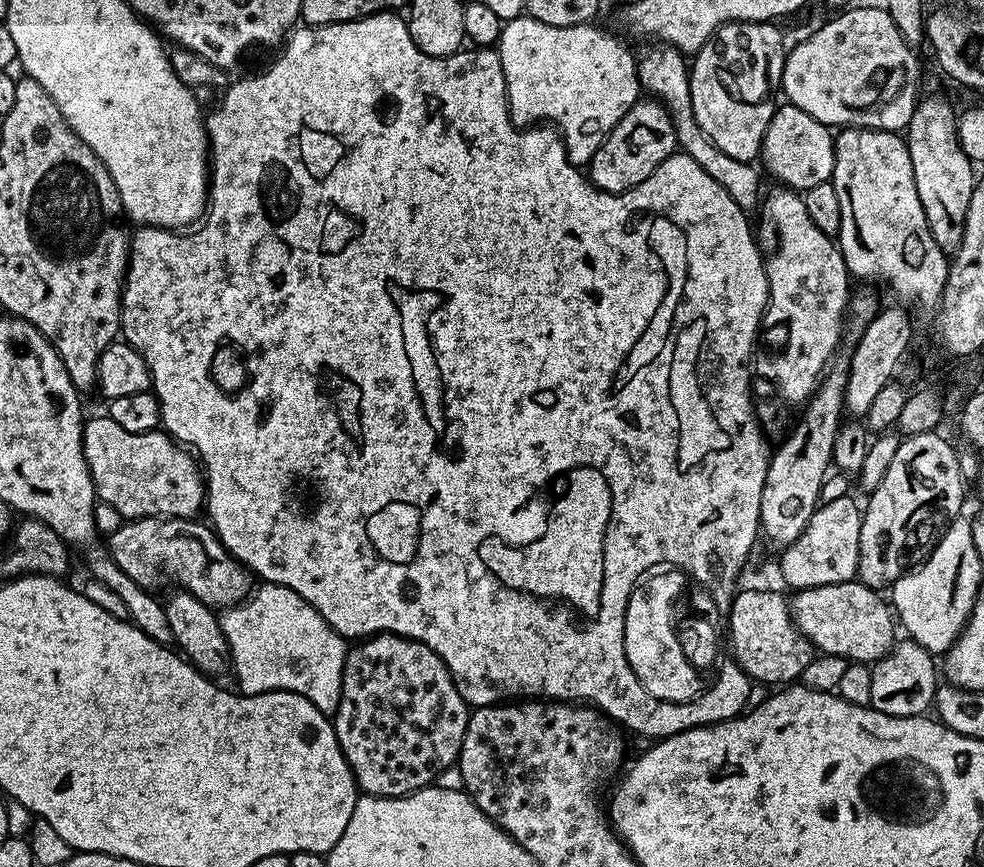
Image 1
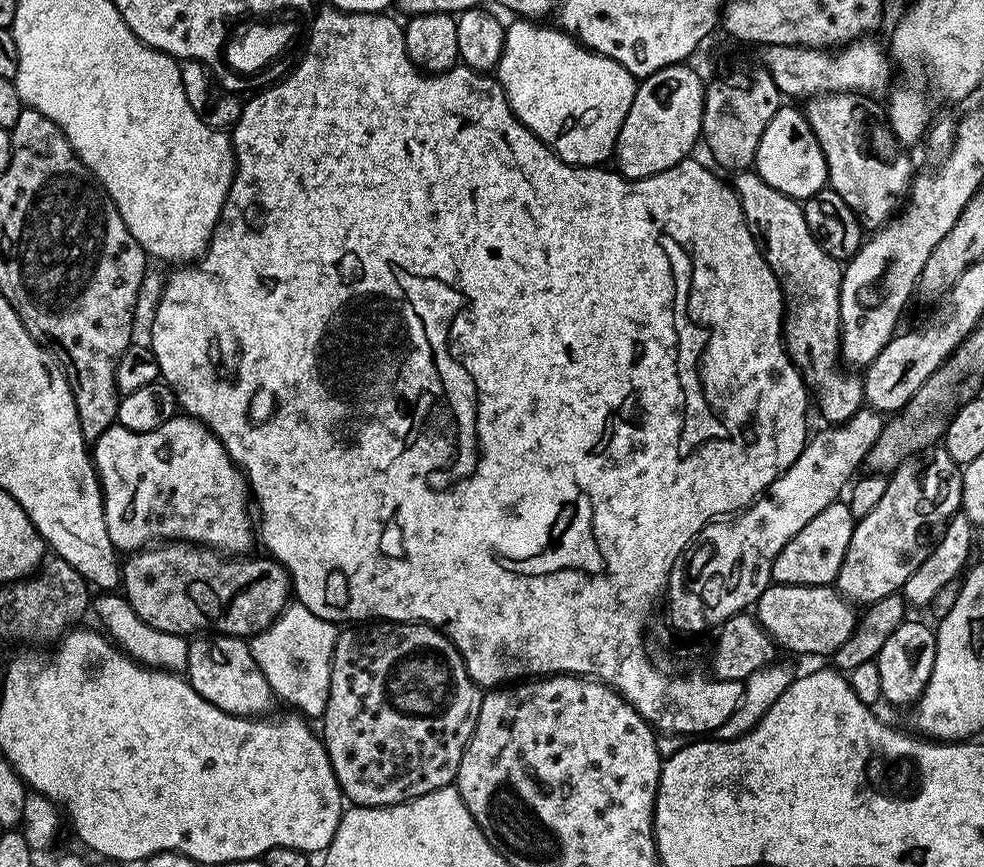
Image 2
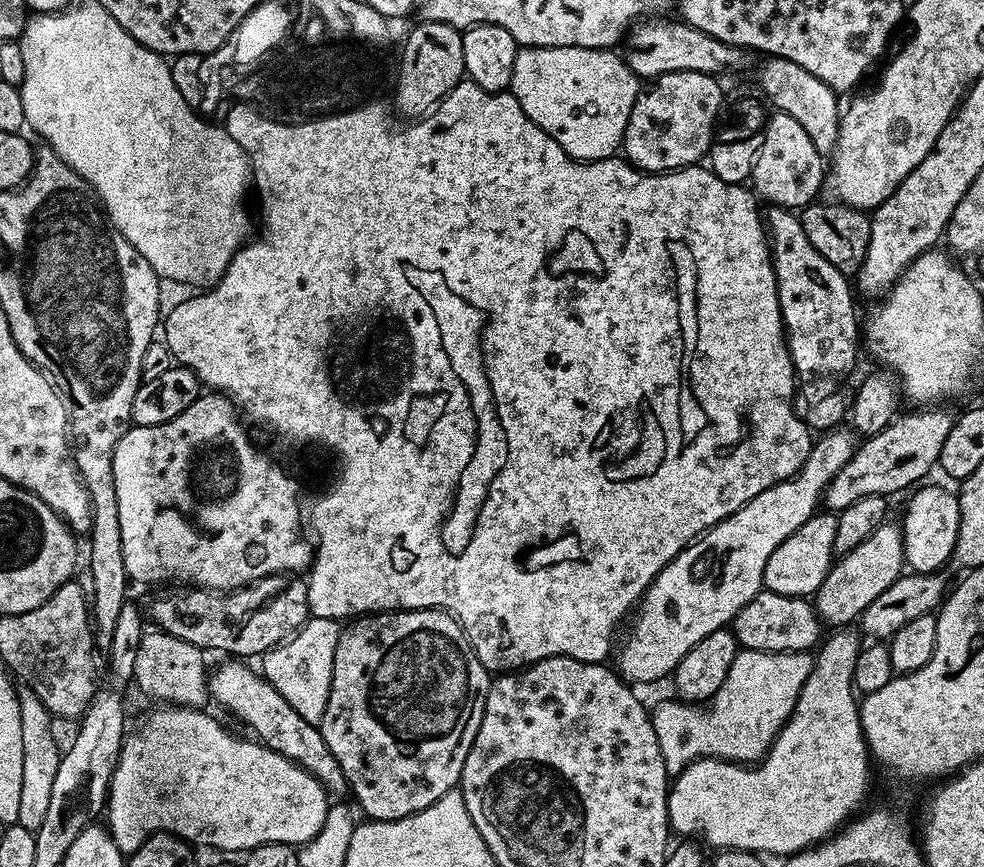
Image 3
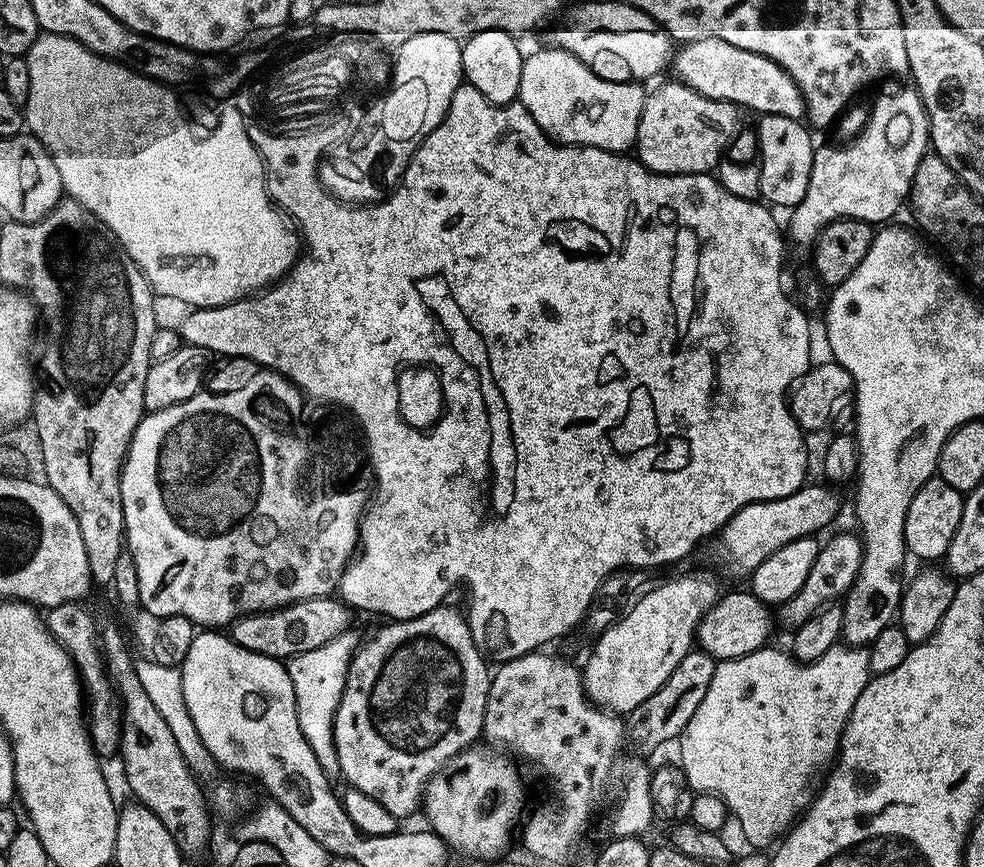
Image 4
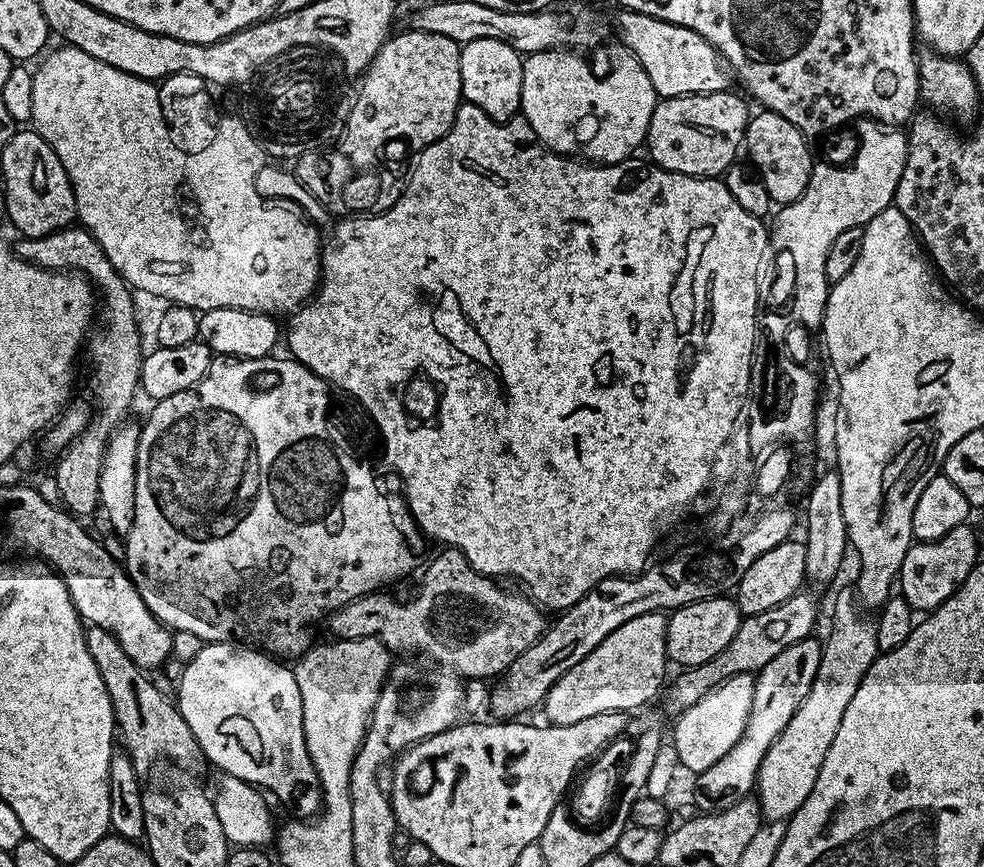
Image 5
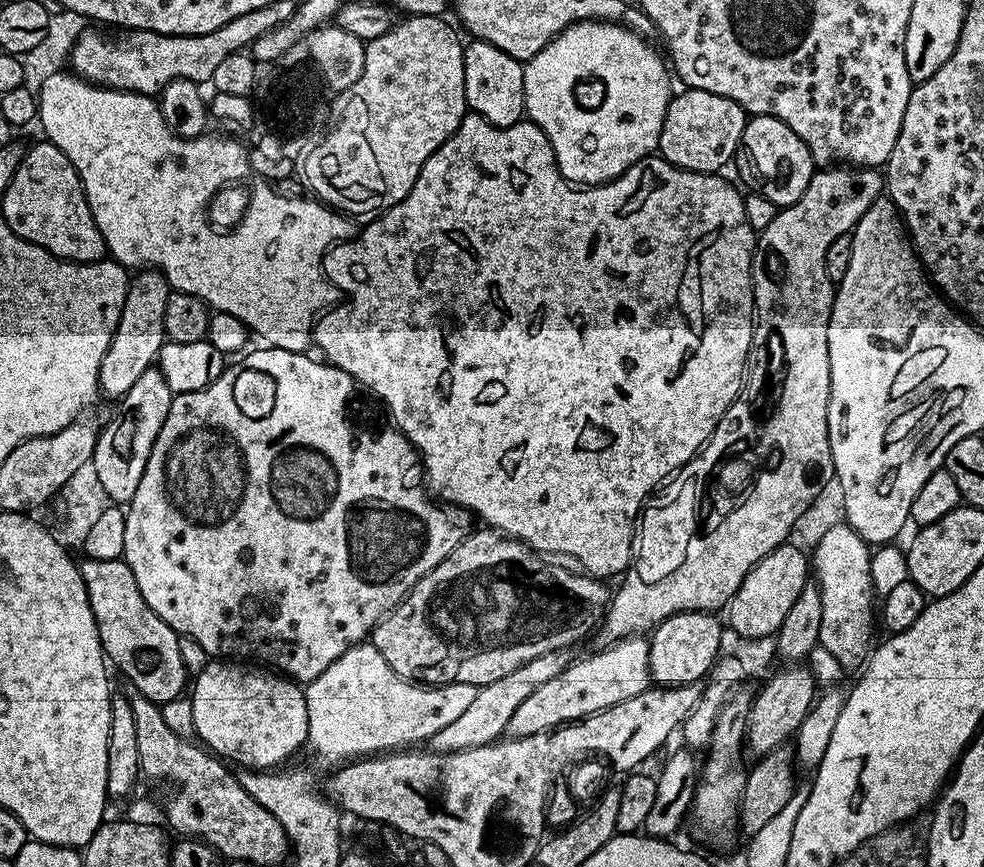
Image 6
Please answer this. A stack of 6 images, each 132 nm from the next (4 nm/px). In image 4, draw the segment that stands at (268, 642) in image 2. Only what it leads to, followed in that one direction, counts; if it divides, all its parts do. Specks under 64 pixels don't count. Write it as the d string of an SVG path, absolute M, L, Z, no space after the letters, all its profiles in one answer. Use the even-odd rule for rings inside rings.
M355 631L343 632L338 638L326 642L326 646L318 646L318 650L306 650L306 654L298 654L287 661L290 681L294 684L294 698L297 699L298 725L310 749L321 763L322 770L327 774L340 771L338 754L334 746L334 718L338 710L338 702L344 693L348 667L358 647Z

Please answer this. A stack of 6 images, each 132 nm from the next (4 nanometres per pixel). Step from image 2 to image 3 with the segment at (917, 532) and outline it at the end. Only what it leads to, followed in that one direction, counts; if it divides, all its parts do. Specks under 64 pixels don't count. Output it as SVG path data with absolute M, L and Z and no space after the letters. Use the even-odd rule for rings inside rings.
M885 522L879 524L866 538L866 542L858 542L854 550L843 553L833 563L826 574L822 586L818 586L814 597L816 615L829 629L840 630L851 622L859 621L860 615L898 579L905 571L904 534L899 523Z

